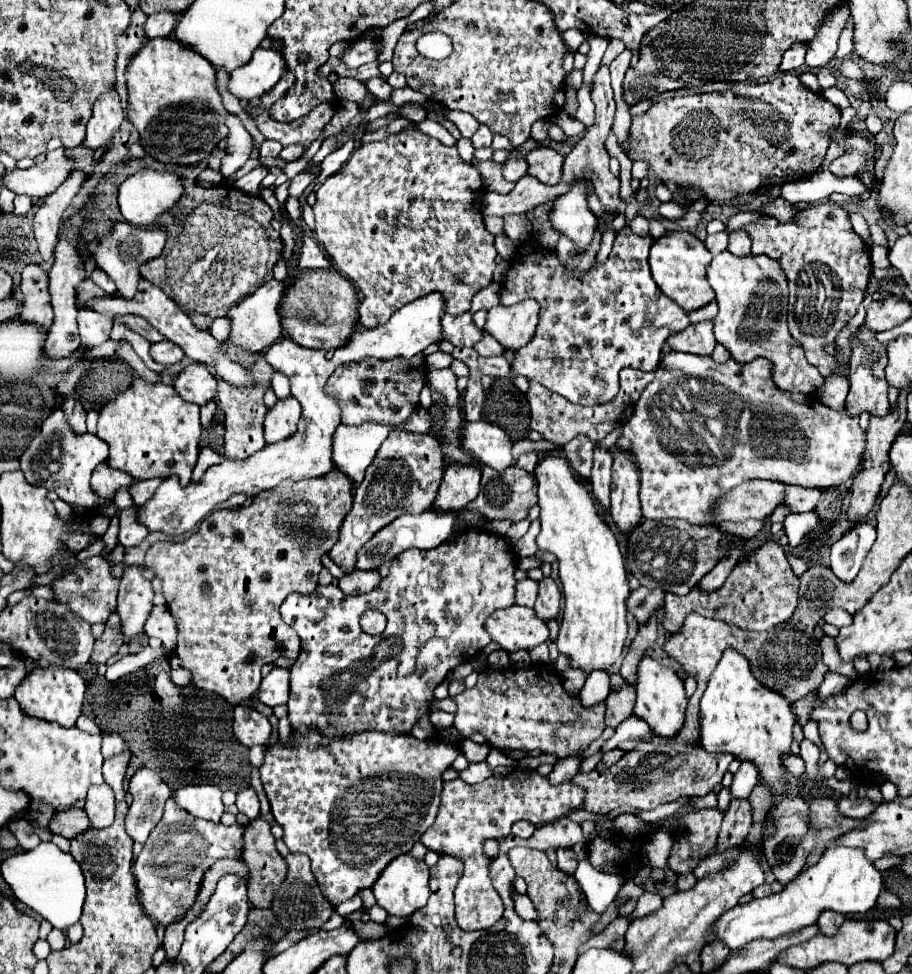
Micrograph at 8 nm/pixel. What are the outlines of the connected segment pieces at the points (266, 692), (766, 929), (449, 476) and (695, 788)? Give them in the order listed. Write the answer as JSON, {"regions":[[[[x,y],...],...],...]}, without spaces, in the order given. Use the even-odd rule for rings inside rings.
{"regions":[[[[274,666],[272,672],[262,680],[256,696],[260,702],[268,704],[268,706],[280,706],[288,702],[288,694],[290,694],[290,668],[278,668]]],[[[832,840],[824,850],[820,860],[802,870],[792,882],[784,886],[782,892],[770,894],[766,898],[752,898],[746,904],[738,904],[732,910],[724,912],[714,924],[712,934],[714,942],[724,942],[732,952],[744,948],[754,938],[774,940],[782,934],[800,930],[818,920],[822,910],[836,910],[842,914],[858,914],[874,908],[876,898],[882,890],[882,874],[874,864],[864,858],[864,850],[840,846],[840,840]]],[[[450,462],[434,502],[436,510],[464,510],[480,490],[480,466]]],[[[640,742],[634,750],[626,752],[608,770],[592,770],[588,774],[576,774],[572,782],[584,788],[584,810],[594,814],[608,814],[620,806],[630,806],[638,810],[654,810],[664,802],[674,802],[680,796],[706,796],[722,782],[732,754],[708,754],[704,746],[686,744],[682,754],[676,754],[670,762],[670,748],[666,742]]]]}

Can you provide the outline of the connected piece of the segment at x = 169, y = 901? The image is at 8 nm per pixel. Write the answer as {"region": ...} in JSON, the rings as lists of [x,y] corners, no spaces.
{"region":[[[170,796],[170,800],[166,802],[162,820],[150,832],[150,838],[146,840],[138,858],[134,860],[138,898],[140,898],[140,904],[144,906],[146,914],[150,918],[154,918],[156,922],[162,922],[164,926],[174,922],[178,916],[182,916],[186,912],[188,906],[192,906],[194,896],[196,896],[198,886],[200,886],[200,878],[214,864],[214,860],[234,858],[238,854],[238,850],[242,850],[242,826],[238,826],[238,824],[236,826],[224,826],[224,824],[214,824],[212,821],[190,816],[186,810],[176,806],[176,800]]]}

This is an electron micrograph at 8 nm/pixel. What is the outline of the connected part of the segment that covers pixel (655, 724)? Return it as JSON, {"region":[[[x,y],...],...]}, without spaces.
{"region":[[[644,654],[638,662],[638,672],[636,672],[636,706],[634,714],[642,720],[648,722],[648,726],[660,734],[660,736],[674,736],[684,724],[684,714],[686,714],[686,704],[688,698],[684,694],[682,678],[672,670],[662,666],[658,660],[652,656]]]}

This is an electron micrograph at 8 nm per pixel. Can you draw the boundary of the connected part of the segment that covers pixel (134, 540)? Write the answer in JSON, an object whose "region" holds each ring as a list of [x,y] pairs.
{"region":[[[134,506],[120,514],[120,544],[124,548],[138,546],[146,536],[148,536],[148,528],[136,522]]]}

